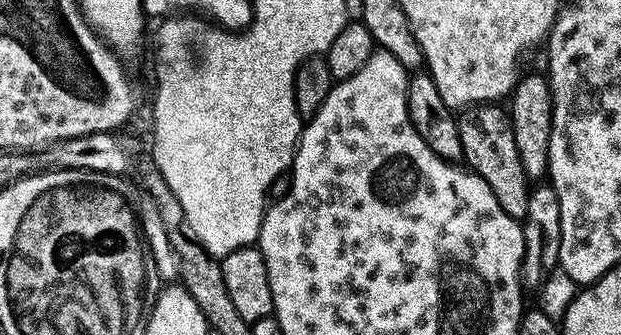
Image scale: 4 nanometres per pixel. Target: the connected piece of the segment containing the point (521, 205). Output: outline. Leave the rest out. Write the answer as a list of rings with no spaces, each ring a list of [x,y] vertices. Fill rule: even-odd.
[[[496,102],[474,104],[463,109],[458,119],[464,151],[463,163],[476,175],[481,176],[486,186],[490,186],[490,190],[494,190],[498,206],[502,206],[502,210],[506,210],[506,214],[510,214],[515,220],[521,221],[526,214],[530,181],[526,170],[522,170],[522,158],[518,158],[511,112]]]

